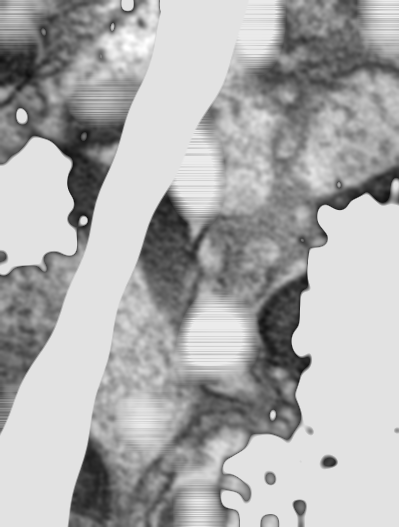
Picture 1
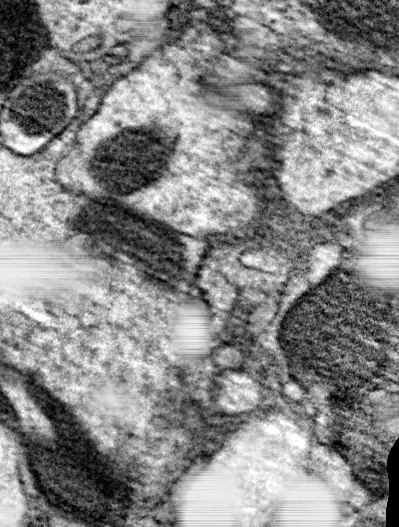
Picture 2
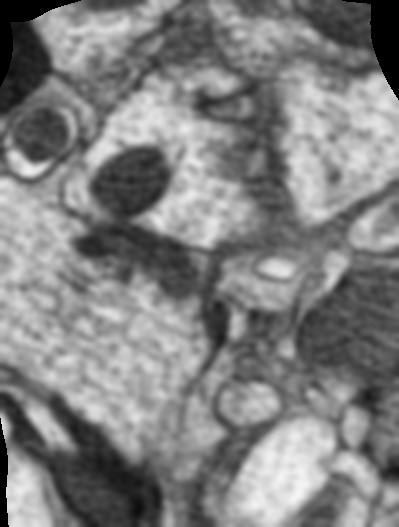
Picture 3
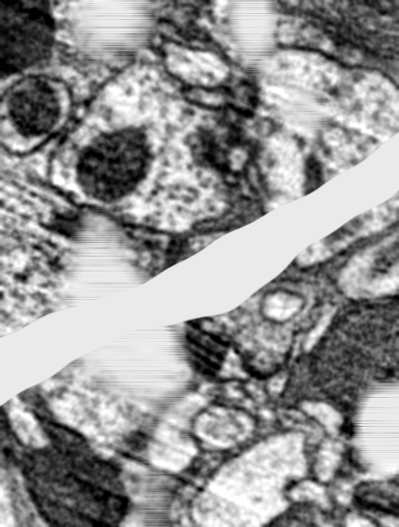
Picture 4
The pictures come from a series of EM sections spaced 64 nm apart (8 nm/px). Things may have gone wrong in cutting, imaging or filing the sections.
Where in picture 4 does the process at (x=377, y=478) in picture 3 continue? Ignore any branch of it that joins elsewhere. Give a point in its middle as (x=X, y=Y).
(x=308, y=491)

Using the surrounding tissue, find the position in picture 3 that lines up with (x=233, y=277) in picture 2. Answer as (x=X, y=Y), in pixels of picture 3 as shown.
(x=248, y=287)

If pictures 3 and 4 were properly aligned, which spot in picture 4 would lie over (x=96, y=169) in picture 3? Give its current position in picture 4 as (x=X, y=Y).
(x=85, y=147)

